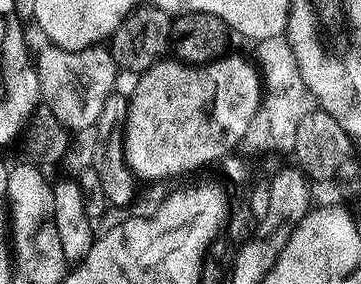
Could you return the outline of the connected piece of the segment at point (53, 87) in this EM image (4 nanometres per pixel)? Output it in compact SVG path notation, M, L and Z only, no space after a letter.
M46 42L45 47L36 48L35 66L39 77L41 103L70 132L87 126L98 126L99 119L105 115L105 102L114 94L119 76L119 68L113 60L112 50L105 45L94 45L87 49L68 51Z

